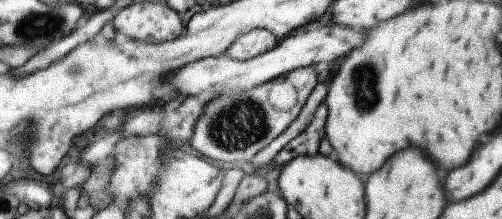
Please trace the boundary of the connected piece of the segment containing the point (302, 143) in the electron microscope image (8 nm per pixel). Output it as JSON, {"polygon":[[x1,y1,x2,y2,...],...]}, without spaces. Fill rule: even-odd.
{"polygon":[[323,102,317,110,311,124,307,124,299,136,295,136,287,146,277,153,273,158,271,167,281,167,289,164,293,158,298,156,317,156,319,154,319,146,323,139,326,138,324,126,328,115,327,104]]}

